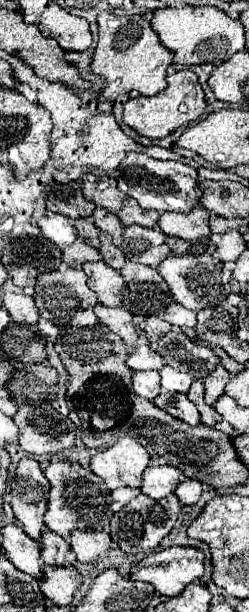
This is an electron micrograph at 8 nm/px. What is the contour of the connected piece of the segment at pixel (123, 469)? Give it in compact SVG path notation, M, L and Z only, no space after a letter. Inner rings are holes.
M131 437L117 439L109 449L91 457L91 471L101 477L109 489L139 487L141 475L149 465L147 449Z

